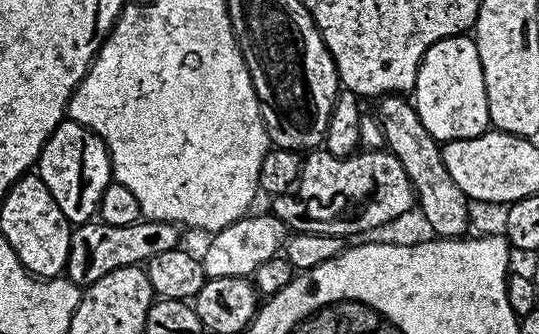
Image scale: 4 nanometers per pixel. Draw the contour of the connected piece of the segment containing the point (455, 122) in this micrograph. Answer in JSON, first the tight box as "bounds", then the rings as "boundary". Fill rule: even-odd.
{"bounds":[416,37,490,144],"boundary":[[[472,37],[444,38],[427,48],[417,73],[416,94],[416,110],[422,116],[427,115],[424,119],[427,132],[441,144],[474,138],[490,129],[483,68],[479,64],[477,44]]]}

